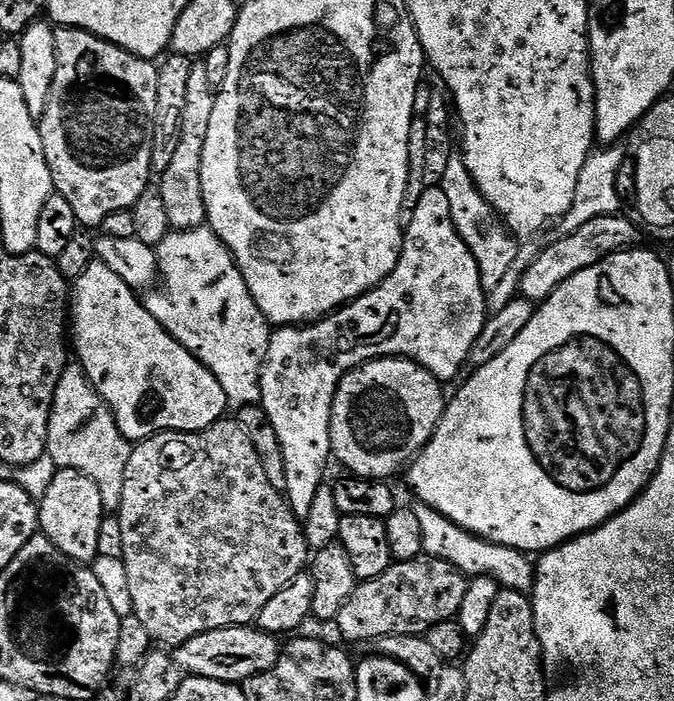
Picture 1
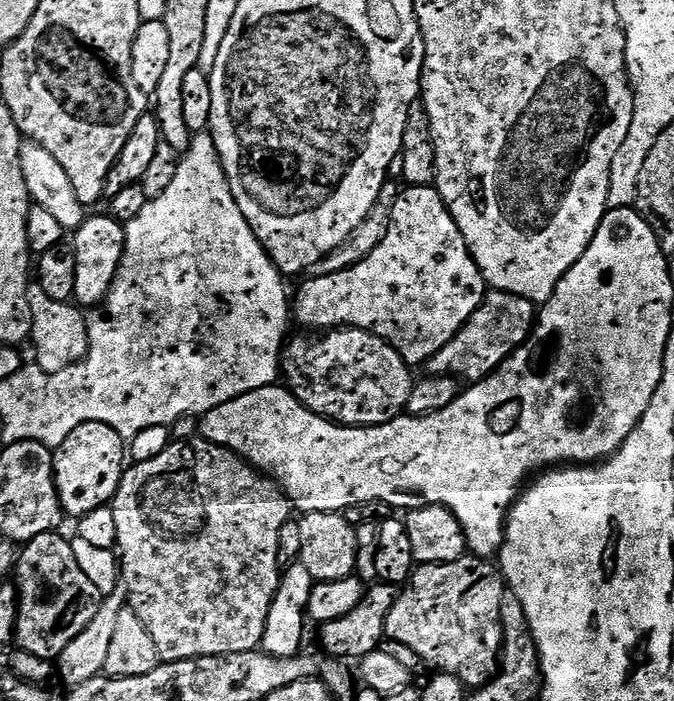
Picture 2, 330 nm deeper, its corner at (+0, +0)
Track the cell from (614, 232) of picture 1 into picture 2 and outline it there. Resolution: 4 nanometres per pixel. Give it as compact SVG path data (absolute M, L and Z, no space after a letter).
M488 290L484 293L484 300L470 314L468 321L428 360L426 365L427 375L430 376L455 376L461 382L475 382L484 380L506 358L510 358L517 352L536 327L538 315L537 305L531 304L526 298L520 298L518 294Z

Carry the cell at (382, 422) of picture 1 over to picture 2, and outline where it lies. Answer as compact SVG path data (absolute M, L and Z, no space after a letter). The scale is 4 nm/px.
M341 328L339 330L329 331L321 340L316 340L308 348L308 340L304 336L293 335L291 339L285 343L284 354L282 357L282 380L289 392L298 398L298 402L302 402L314 414L319 416L327 416L329 420L349 428L373 428L379 424L390 422L396 416L401 415L407 409L408 399L412 393L412 386L414 383L413 369L401 358L396 349L391 348L382 338L378 338L372 332L367 332L361 328Z

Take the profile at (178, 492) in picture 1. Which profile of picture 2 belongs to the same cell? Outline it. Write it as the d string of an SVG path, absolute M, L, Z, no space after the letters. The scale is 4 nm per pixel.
M203 438L191 440L173 439L157 456L149 460L140 460L136 465L125 467L124 477L112 499L114 510L114 526L118 530L116 548L119 559L119 579L127 593L127 607L138 614L142 626L150 630L150 638L154 638L154 646L158 646L161 661L189 660L199 656L221 656L222 654L242 654L255 652L266 630L266 614L270 614L270 602L274 602L274 594L280 585L282 567L278 562L278 530L287 520L293 519L294 505L284 494L283 487L270 476L252 467L243 456L231 452L217 444L211 444Z

